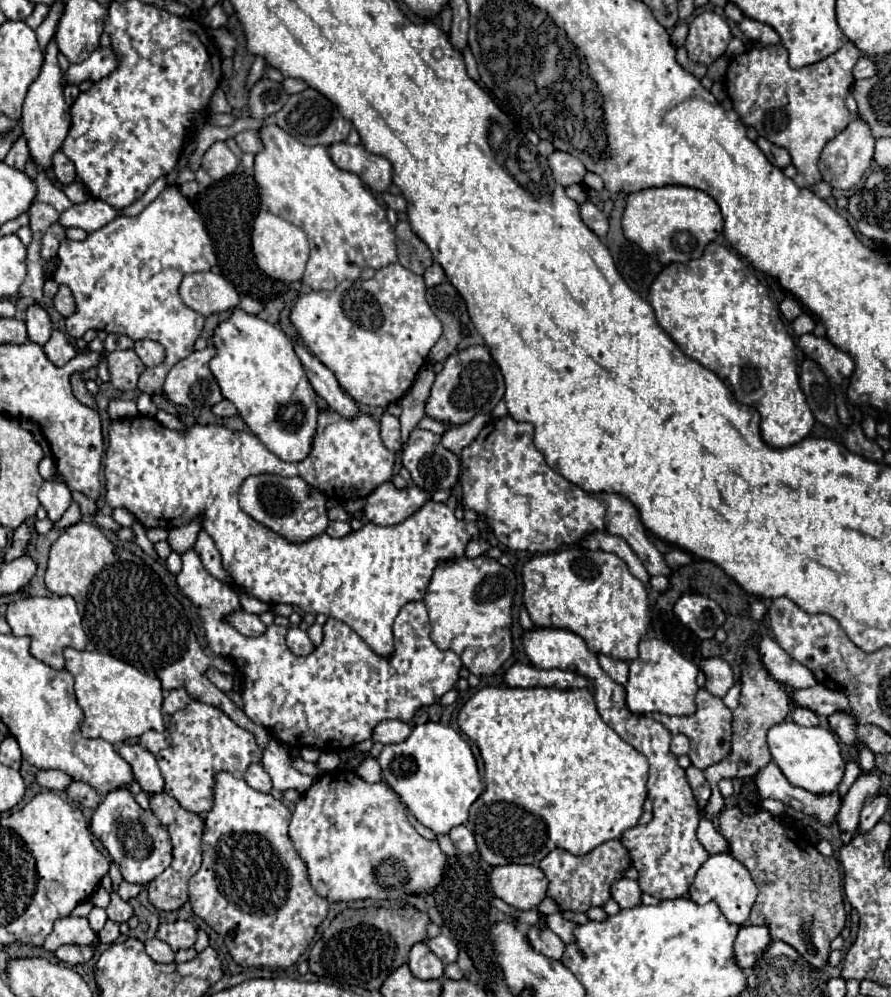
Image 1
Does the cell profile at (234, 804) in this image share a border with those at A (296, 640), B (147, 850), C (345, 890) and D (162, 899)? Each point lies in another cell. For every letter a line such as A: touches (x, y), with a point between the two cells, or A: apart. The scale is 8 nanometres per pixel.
A: apart
B: apart
C: touches (302, 861)
D: touches (201, 860)

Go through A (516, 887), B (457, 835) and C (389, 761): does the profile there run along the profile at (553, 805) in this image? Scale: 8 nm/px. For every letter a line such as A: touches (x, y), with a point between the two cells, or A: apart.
A: touches (514, 863)
B: touches (473, 836)
C: touches (474, 801)

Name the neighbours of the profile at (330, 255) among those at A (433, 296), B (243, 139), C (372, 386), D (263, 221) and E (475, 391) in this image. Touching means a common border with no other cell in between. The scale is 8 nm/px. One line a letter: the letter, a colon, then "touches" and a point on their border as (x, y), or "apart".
A: apart
B: touches (262, 141)
C: touches (337, 285)
D: touches (300, 229)
E: apart

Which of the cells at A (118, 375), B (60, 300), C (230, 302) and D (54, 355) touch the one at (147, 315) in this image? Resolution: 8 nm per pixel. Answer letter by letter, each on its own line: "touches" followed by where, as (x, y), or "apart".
A: touches (138, 378)
B: touches (73, 298)
C: touches (182, 298)
D: touches (69, 335)

